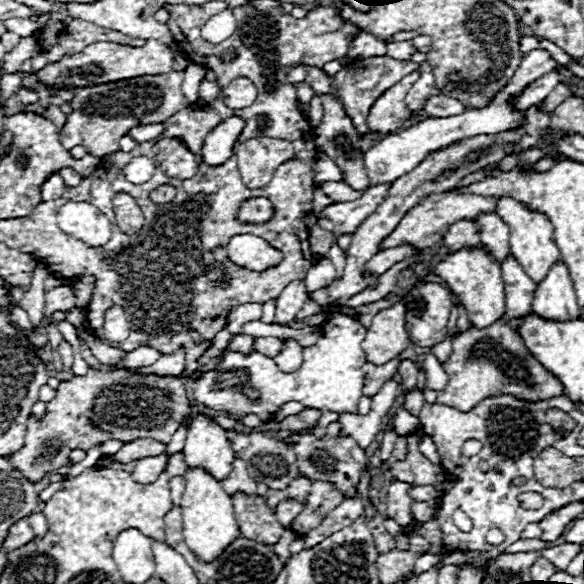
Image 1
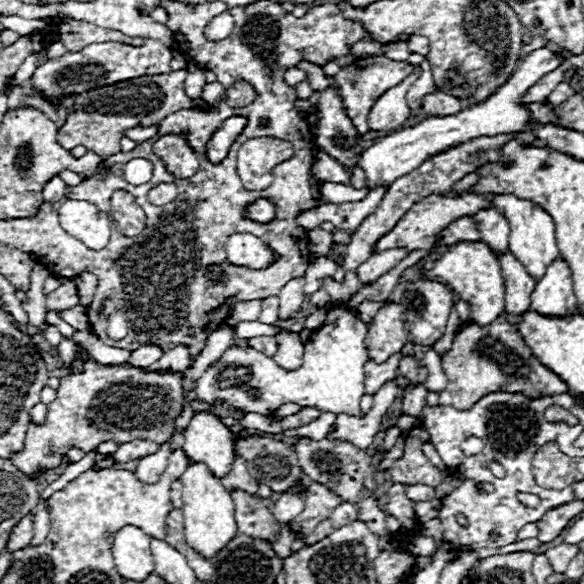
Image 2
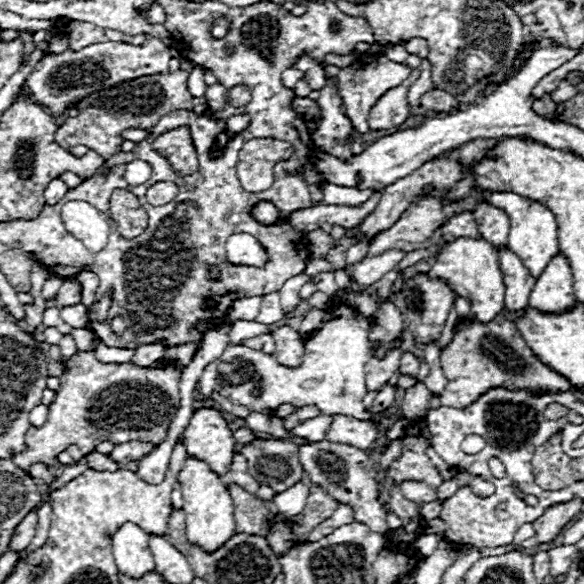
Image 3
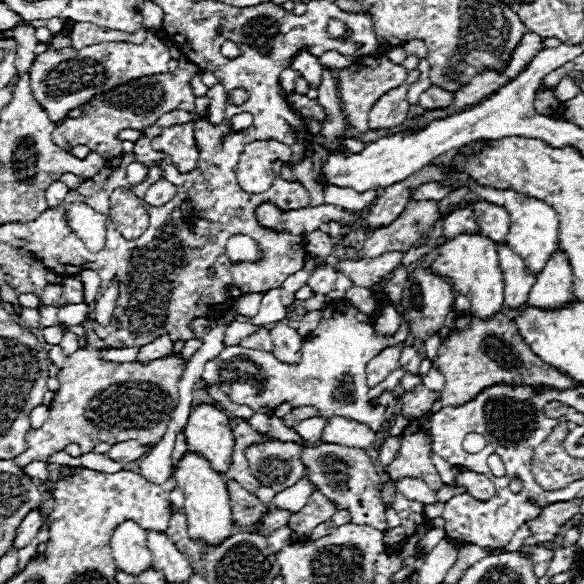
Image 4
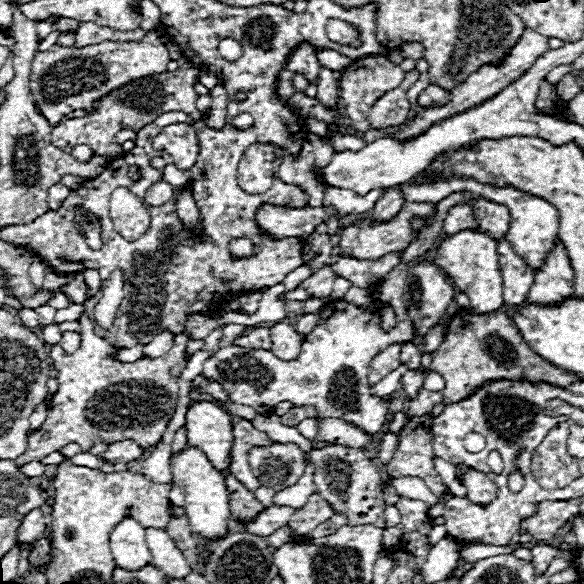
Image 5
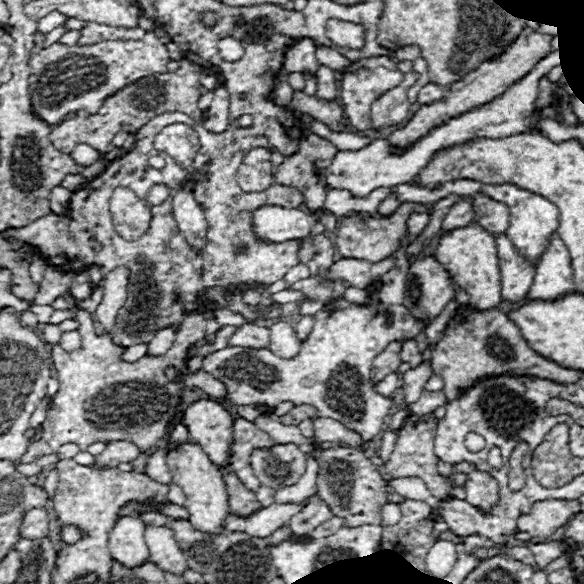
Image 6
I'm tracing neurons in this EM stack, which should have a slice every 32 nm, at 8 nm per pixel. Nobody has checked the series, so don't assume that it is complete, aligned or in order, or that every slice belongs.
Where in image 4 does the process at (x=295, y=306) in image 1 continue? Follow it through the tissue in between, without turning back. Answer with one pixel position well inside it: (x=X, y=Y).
(x=292, y=284)

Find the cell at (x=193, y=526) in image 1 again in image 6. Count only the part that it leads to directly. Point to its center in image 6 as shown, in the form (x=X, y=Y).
(x=207, y=500)

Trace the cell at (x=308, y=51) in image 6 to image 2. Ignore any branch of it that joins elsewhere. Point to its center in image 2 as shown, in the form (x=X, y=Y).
(x=315, y=77)

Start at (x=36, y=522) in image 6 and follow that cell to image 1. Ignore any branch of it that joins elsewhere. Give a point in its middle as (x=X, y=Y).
(x=20, y=533)

